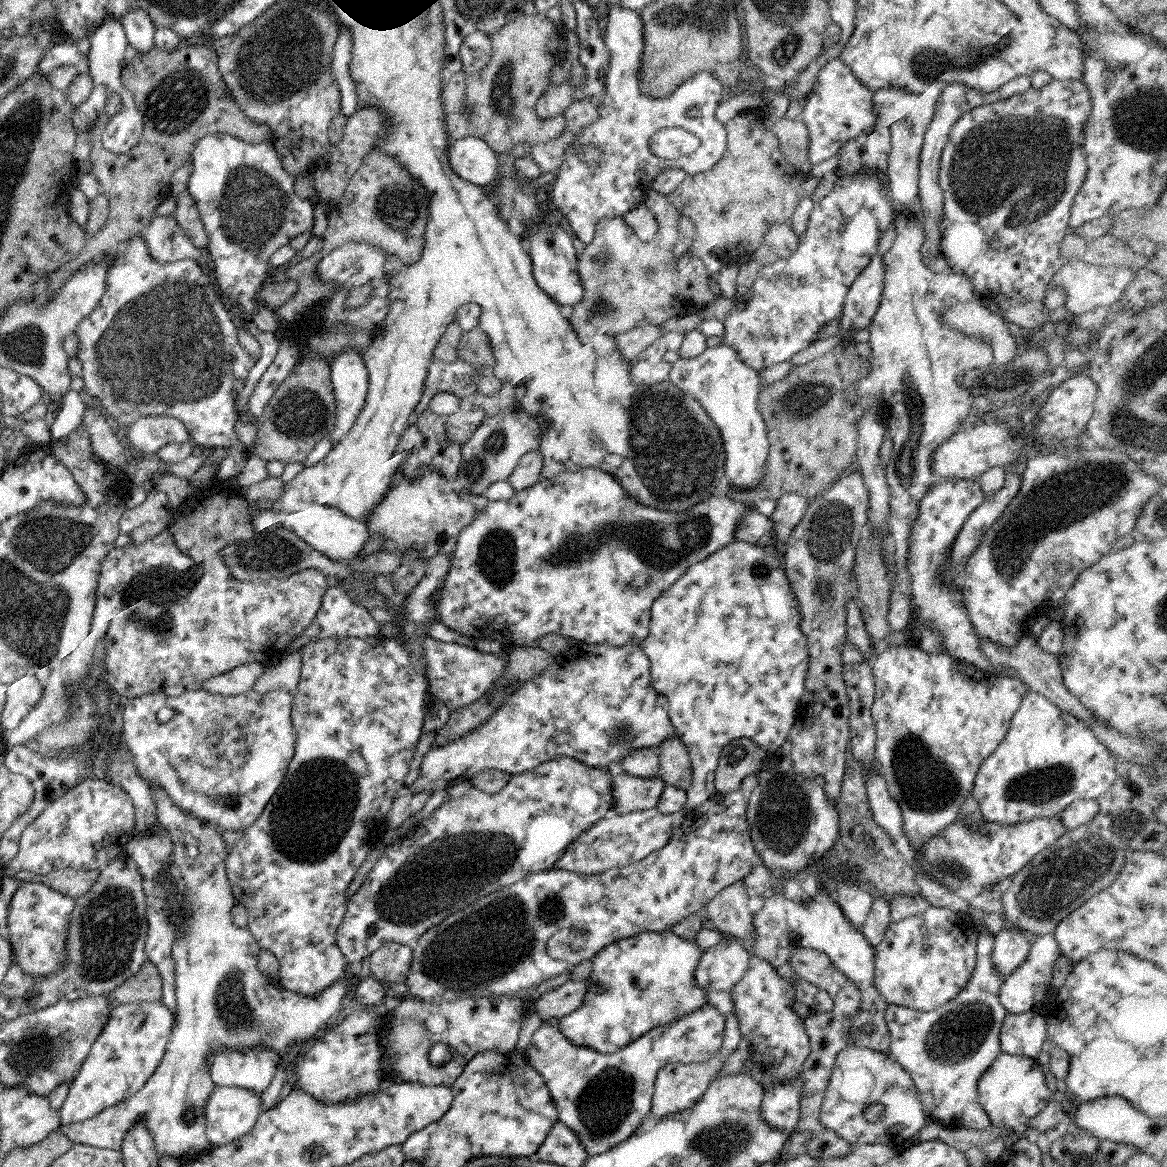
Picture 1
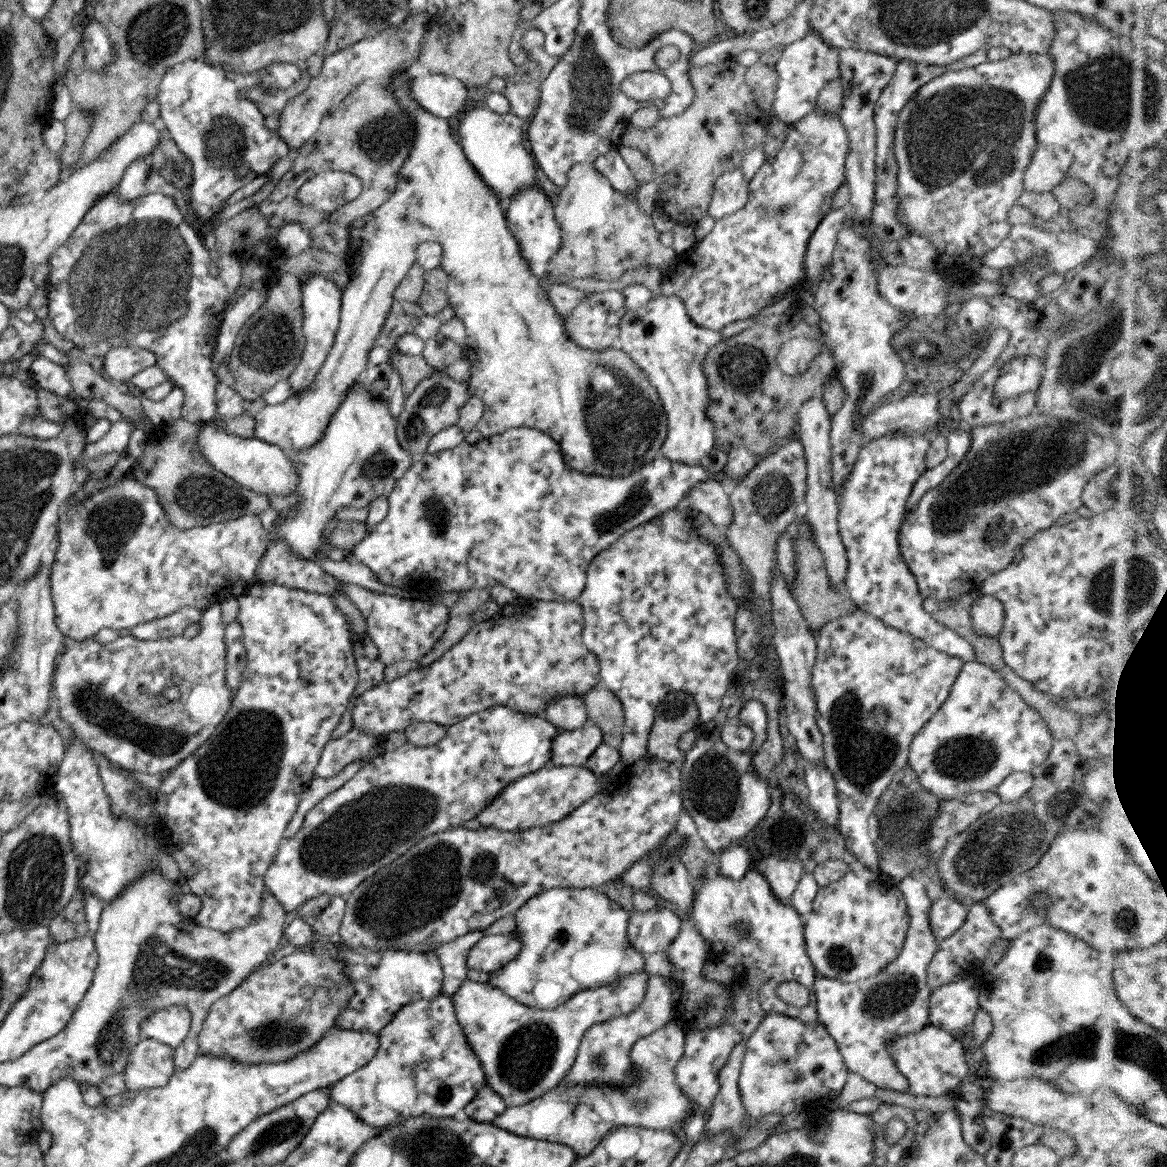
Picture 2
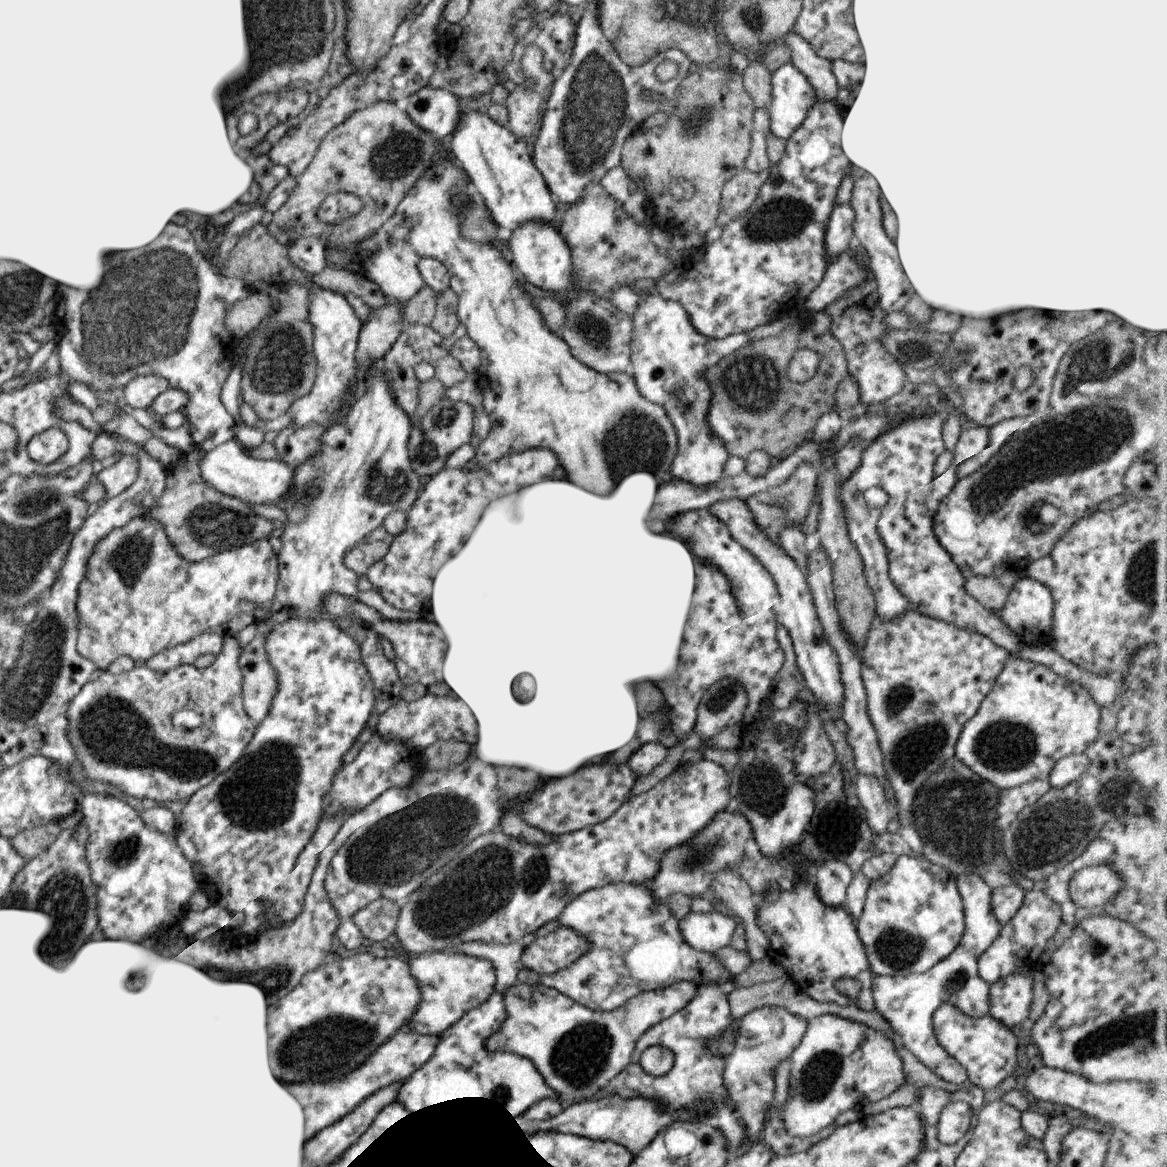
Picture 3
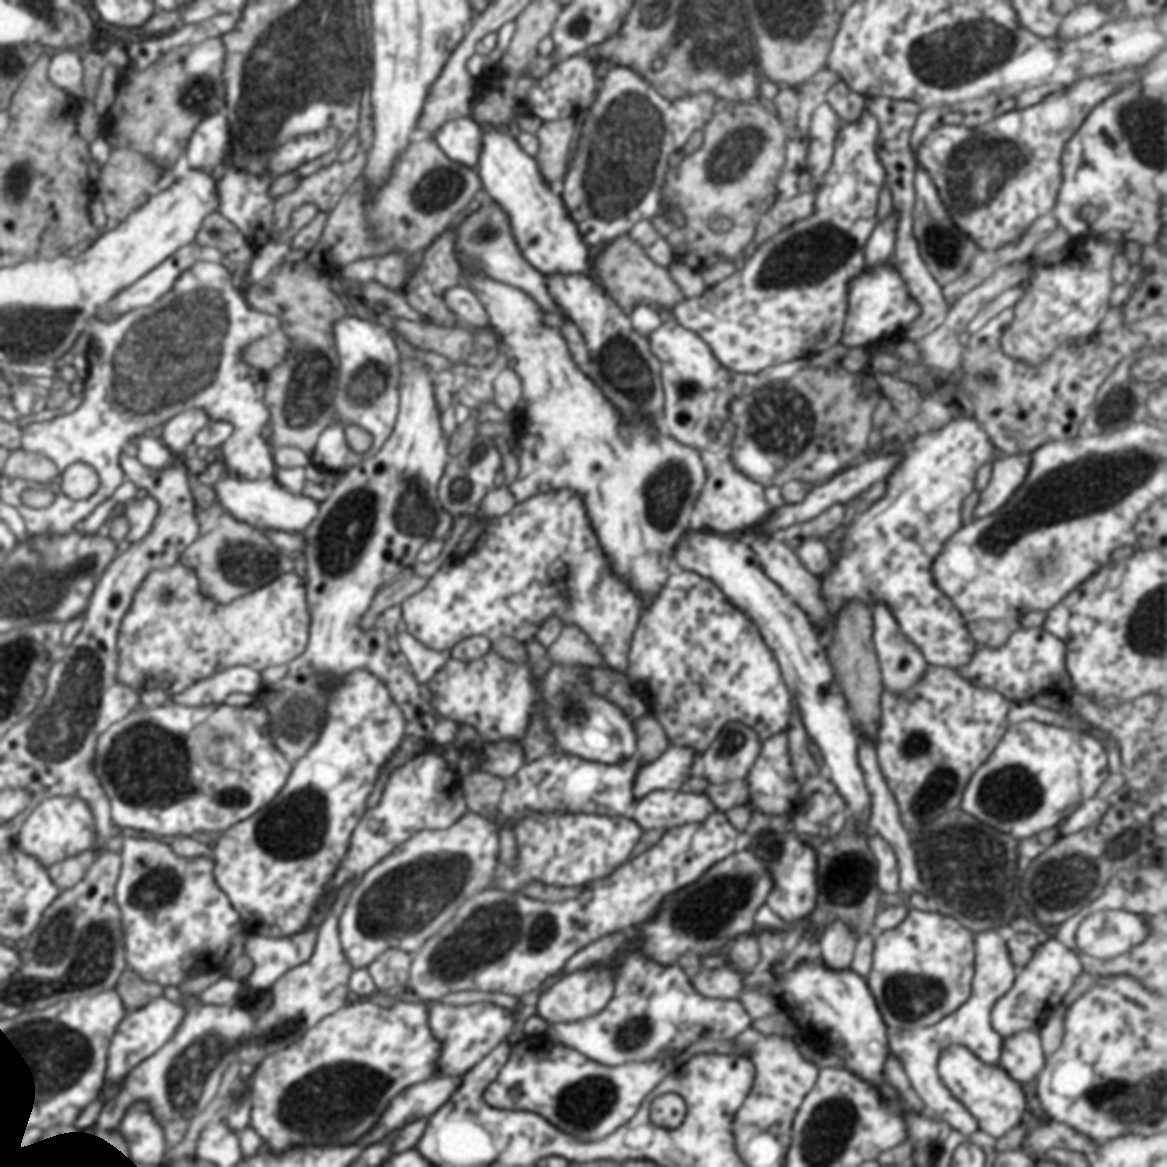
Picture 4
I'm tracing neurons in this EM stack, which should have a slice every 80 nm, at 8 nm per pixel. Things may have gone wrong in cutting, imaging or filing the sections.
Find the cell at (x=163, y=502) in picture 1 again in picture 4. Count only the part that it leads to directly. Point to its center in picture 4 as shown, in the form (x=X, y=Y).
(x=142, y=514)

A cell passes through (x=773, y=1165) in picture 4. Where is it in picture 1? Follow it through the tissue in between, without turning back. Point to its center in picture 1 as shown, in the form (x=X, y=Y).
(x=780, y=1107)

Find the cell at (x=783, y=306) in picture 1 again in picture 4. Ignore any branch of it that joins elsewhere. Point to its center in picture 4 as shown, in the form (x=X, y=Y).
(x=789, y=302)

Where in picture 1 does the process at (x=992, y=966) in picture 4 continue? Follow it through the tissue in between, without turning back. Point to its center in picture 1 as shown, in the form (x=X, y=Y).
(x=945, y=1051)

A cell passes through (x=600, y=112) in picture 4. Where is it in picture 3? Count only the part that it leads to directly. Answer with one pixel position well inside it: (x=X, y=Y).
(x=597, y=102)

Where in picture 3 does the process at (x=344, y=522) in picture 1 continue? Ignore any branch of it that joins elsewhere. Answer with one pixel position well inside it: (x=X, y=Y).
(x=230, y=469)

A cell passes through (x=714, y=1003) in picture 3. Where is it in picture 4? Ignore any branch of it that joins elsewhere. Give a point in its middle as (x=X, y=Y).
(x=463, y=1136)

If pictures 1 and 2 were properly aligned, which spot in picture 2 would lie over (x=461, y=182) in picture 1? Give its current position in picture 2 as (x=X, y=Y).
(x=435, y=120)

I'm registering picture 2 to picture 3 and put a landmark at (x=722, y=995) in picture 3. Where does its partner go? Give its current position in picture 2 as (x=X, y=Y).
(x=667, y=999)

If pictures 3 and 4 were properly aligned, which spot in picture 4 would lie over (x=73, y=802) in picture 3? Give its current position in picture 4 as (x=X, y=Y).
(x=107, y=838)

